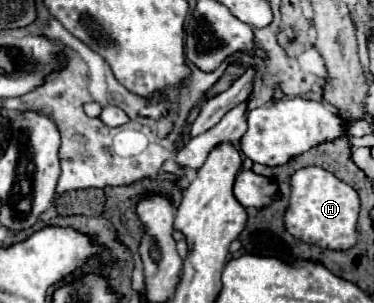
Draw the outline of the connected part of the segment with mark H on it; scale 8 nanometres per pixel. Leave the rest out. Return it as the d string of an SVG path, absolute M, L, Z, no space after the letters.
M308 166L290 178L290 202L284 212L286 230L308 244L318 244L330 250L350 250L358 240L358 192L346 182L338 180L332 172L318 166Z

